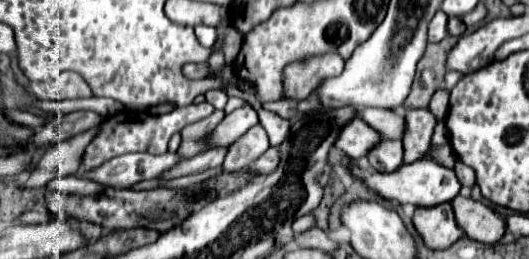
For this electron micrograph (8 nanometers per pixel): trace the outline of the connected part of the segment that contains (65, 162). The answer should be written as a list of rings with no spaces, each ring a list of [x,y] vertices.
[[[98,127],[80,133],[60,145],[56,145],[54,149],[50,147],[50,151],[46,153],[46,159],[40,161],[40,165],[30,173],[28,177],[28,185],[22,185],[22,189],[38,189],[44,187],[50,179],[58,177],[58,173],[62,175],[70,175],[74,171],[80,169],[80,161],[86,149],[86,143],[92,141],[92,135],[96,135]]]

